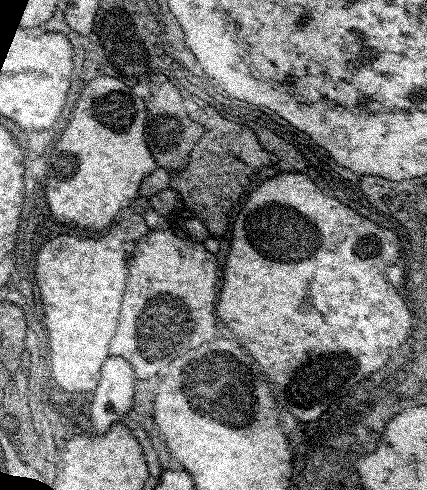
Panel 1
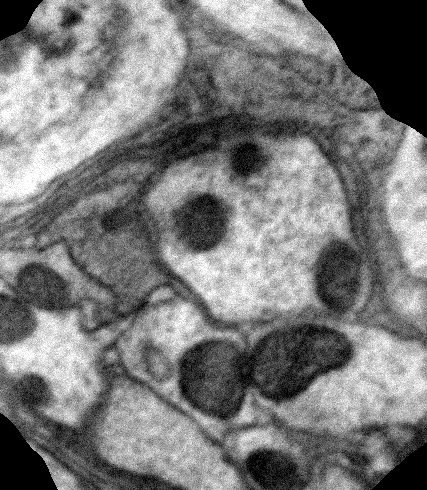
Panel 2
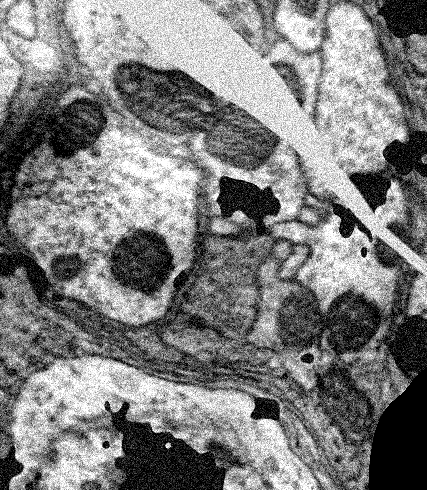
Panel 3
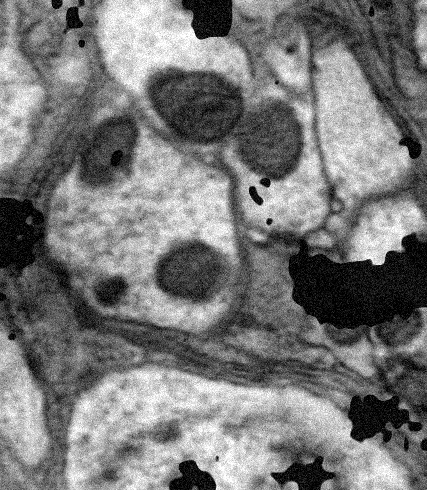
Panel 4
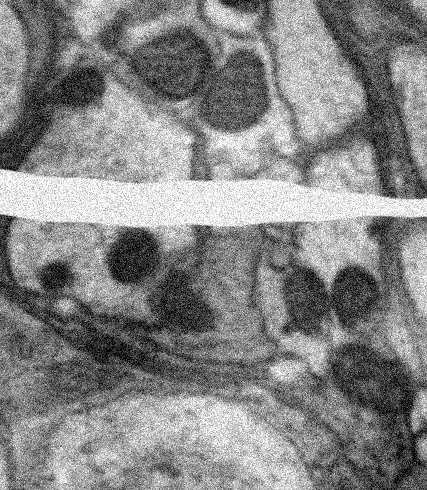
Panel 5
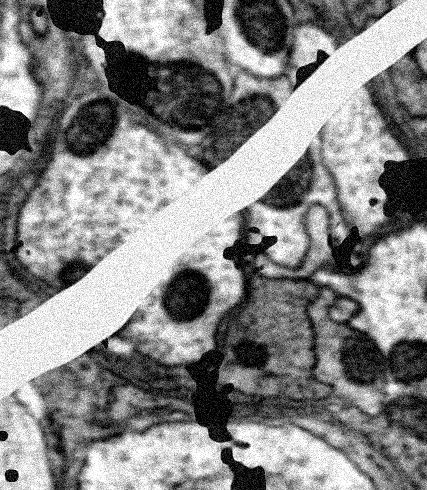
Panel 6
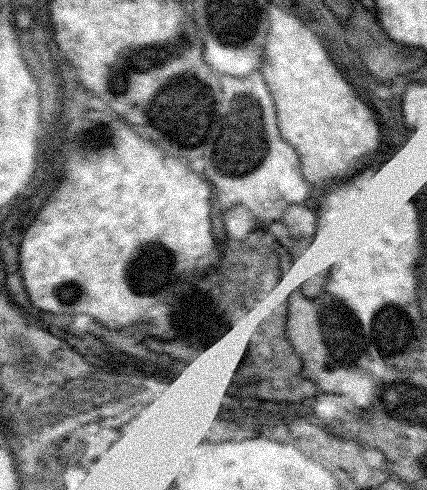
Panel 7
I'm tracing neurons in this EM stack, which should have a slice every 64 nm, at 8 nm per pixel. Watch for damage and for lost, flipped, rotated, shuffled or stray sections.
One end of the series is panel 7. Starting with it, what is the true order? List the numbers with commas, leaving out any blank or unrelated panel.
7, 5, 6, 2, 3, 4, 1

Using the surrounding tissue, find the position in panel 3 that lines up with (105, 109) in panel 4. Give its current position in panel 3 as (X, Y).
(75, 96)

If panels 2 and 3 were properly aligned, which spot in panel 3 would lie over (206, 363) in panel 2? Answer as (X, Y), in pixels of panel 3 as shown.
(239, 145)

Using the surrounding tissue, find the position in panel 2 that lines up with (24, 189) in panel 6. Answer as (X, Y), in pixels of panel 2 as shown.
(351, 190)

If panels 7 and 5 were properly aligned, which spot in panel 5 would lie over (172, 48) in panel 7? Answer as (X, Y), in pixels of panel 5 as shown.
(166, 2)

